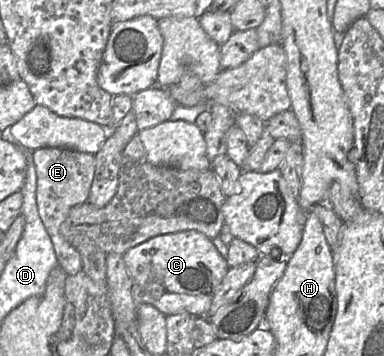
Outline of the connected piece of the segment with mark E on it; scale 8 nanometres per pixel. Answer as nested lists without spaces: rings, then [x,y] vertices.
[[[42,147],[32,151],[36,169],[36,203],[39,216],[52,241],[58,265],[68,276],[82,269],[78,251],[63,237],[61,225],[72,207],[87,202],[95,172],[95,156],[63,147]]]

